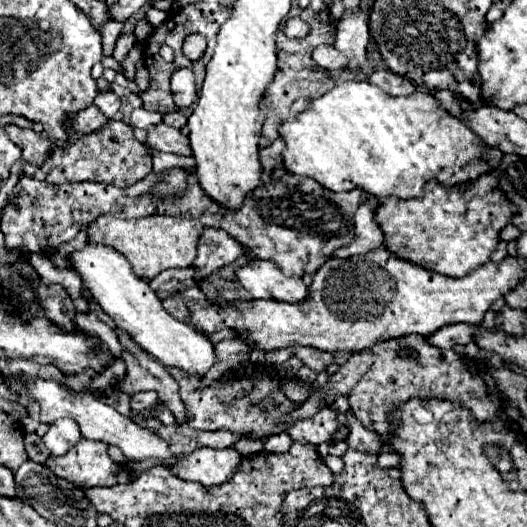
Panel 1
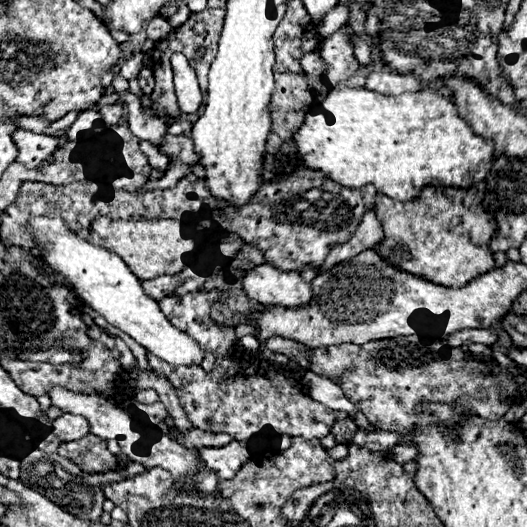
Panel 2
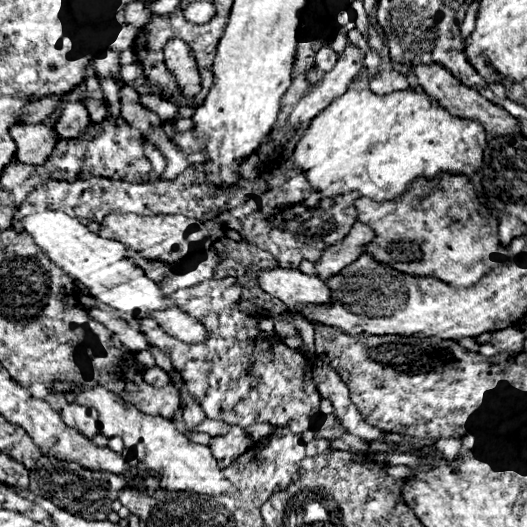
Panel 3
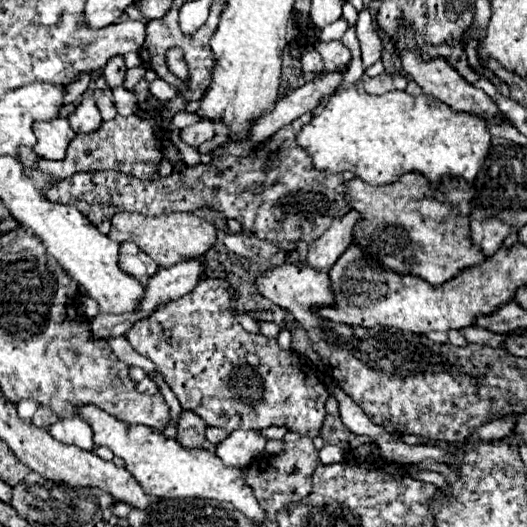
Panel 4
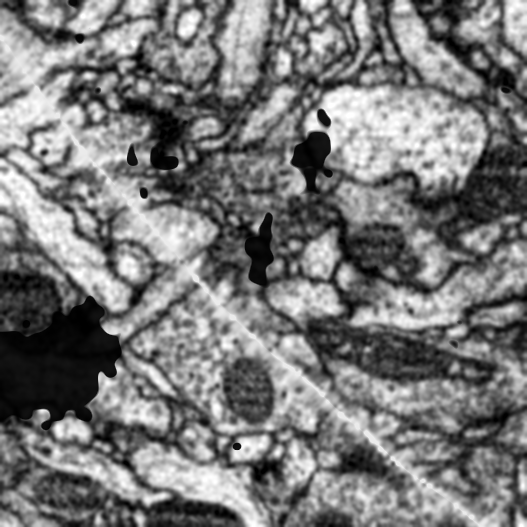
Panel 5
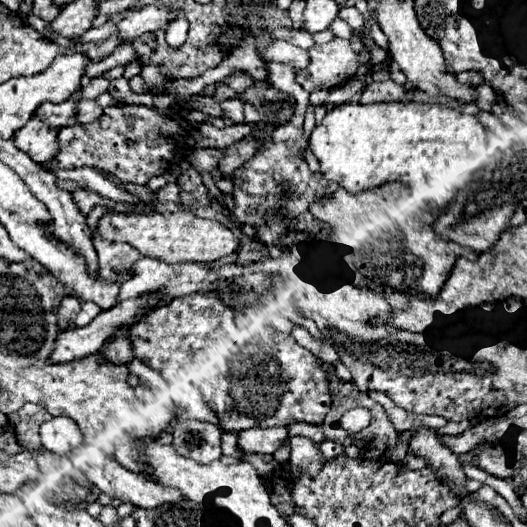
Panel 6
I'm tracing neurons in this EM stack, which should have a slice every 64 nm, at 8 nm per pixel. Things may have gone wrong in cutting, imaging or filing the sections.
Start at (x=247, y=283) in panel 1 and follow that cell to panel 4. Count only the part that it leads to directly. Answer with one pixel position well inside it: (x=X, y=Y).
(x=438, y=392)

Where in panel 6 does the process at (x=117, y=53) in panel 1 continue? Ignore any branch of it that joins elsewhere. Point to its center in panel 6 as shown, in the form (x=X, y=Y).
(x=92, y=91)

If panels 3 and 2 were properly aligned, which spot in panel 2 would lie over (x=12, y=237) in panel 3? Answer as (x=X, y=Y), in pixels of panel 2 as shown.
(x=6, y=244)

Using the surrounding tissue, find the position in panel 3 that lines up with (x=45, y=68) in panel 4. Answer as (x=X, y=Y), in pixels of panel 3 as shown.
(x=26, y=69)

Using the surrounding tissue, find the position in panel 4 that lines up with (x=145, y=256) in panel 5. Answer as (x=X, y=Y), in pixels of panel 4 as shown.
(x=143, y=253)

